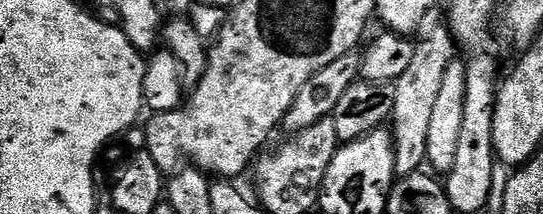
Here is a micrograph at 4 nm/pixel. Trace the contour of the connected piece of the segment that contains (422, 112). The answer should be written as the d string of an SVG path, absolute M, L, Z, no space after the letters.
M449 26L434 27L422 40L414 43L412 61L408 61L408 69L404 69L404 73L400 73L400 77L394 83L396 105L392 116L392 124L394 123L392 134L394 136L394 170L399 176L419 170L427 162L426 142L432 109L435 106L436 97L439 96L445 70L455 57L456 44Z

